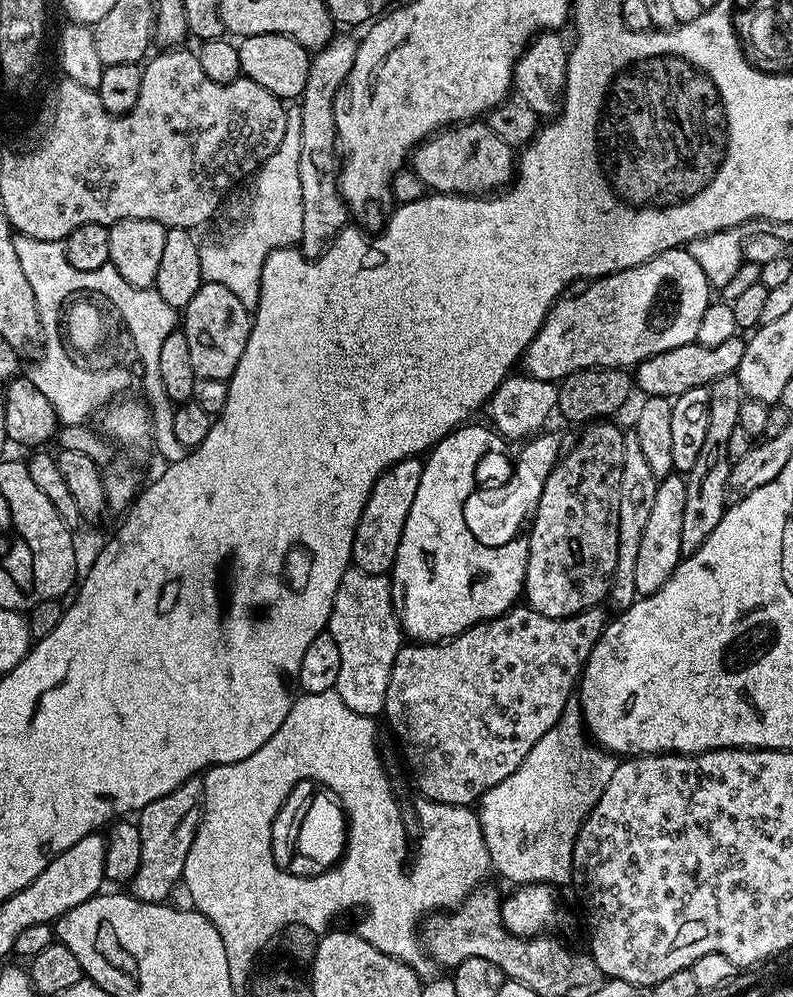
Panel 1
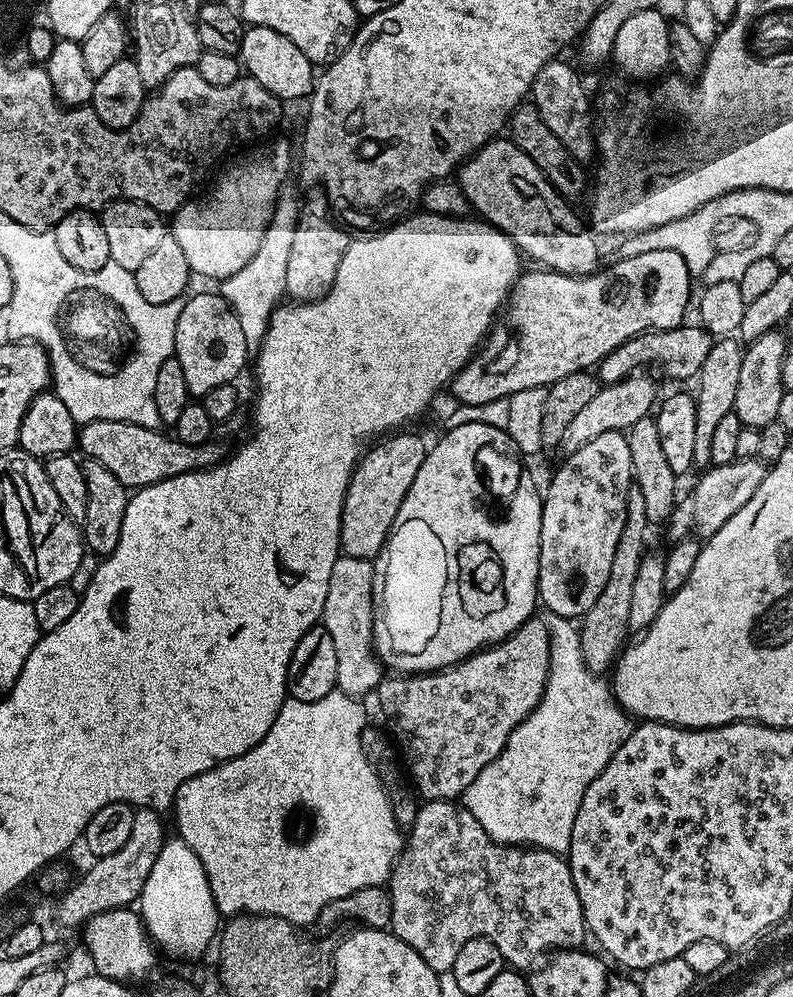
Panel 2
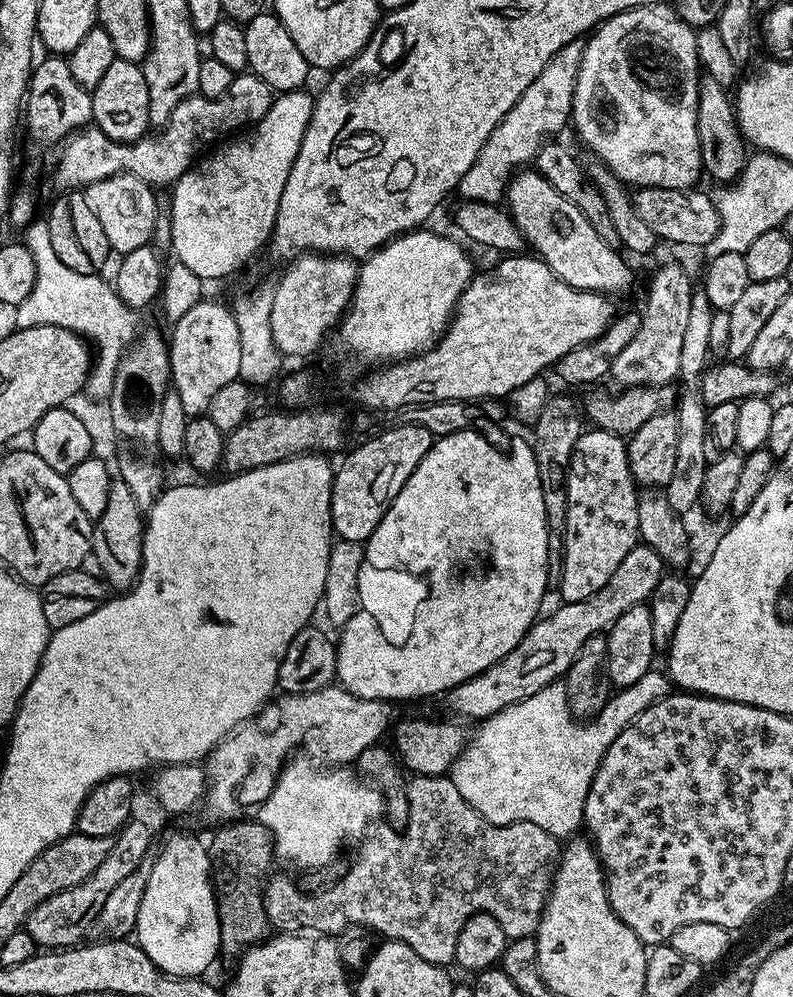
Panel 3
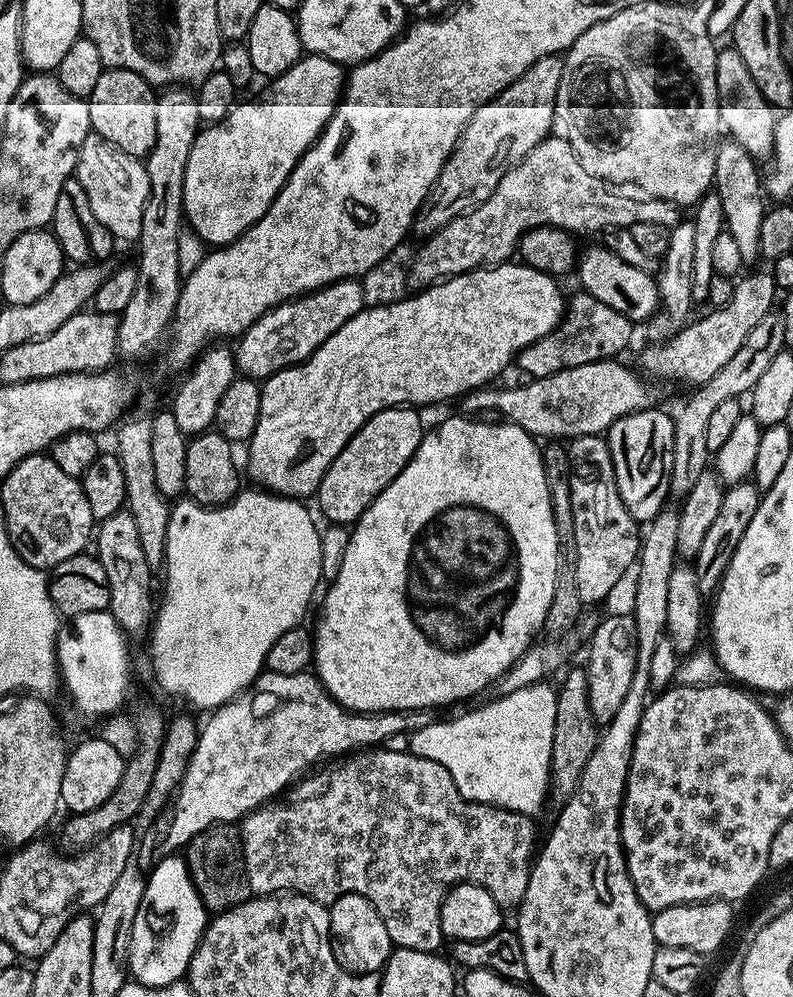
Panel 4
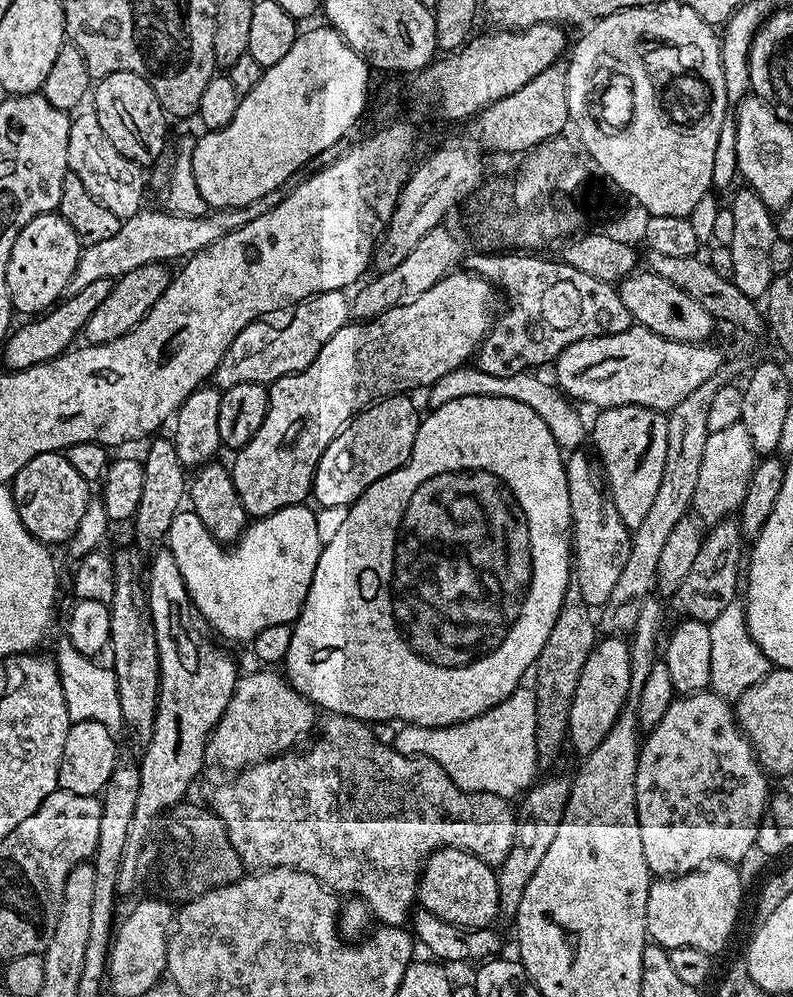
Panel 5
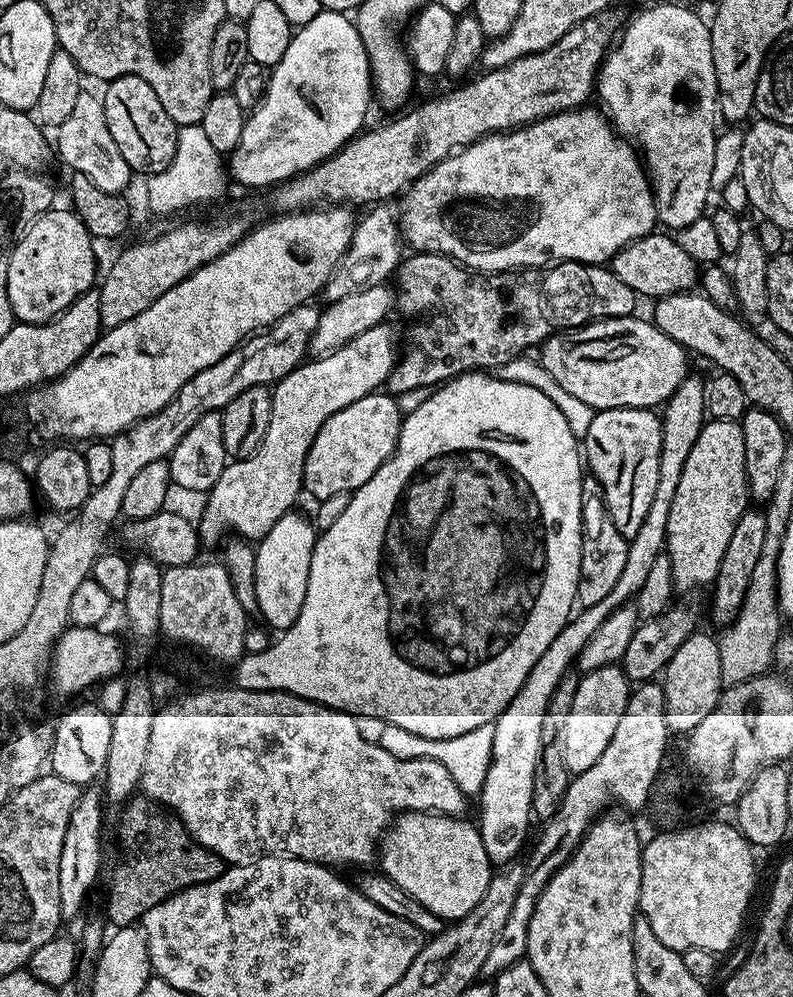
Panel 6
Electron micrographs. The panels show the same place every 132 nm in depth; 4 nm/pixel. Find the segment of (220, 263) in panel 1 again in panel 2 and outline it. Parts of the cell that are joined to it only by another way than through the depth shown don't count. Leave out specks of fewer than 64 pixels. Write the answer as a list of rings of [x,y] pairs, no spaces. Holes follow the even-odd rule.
[[[291,186],[285,187],[276,199],[272,220],[264,232],[254,258],[250,258],[250,262],[246,262],[246,266],[242,266],[238,274],[230,274],[230,278],[219,281],[218,295],[234,310],[234,318],[238,318],[238,323],[242,326],[242,335],[246,337],[249,353],[260,351],[260,344],[270,326],[270,318],[285,299],[286,269],[294,242],[294,230],[298,230],[301,203],[301,197],[296,197],[295,190]]]

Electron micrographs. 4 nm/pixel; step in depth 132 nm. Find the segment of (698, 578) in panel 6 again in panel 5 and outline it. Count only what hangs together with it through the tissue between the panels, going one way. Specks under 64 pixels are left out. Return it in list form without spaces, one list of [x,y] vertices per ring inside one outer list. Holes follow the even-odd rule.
[[[742,423],[725,426],[722,430],[709,432],[706,451],[702,454],[702,470],[698,474],[698,486],[694,486],[691,511],[705,525],[713,526],[739,513],[746,498],[746,486],[758,463],[758,455],[751,436]]]

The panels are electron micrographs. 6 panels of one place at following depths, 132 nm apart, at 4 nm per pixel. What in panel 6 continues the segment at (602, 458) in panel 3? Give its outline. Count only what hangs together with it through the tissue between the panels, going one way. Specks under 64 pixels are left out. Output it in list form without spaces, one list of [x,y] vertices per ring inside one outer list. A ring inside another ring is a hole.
[[[585,483],[582,490],[582,562],[576,591],[576,604],[581,609],[594,606],[609,594],[625,569],[629,537],[618,534],[618,528],[604,504],[604,493],[599,484]]]

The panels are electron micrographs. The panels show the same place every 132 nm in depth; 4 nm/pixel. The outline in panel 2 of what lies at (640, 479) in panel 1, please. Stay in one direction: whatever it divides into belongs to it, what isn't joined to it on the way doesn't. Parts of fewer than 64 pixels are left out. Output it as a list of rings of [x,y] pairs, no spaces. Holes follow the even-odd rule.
[[[634,486],[626,498],[626,526],[622,526],[622,538],[618,538],[618,547],[614,550],[610,578],[606,581],[606,587],[597,601],[581,619],[579,627],[580,645],[586,666],[597,675],[607,673],[615,665],[616,657],[619,656],[623,644],[627,641],[626,636],[629,637],[631,593],[634,590],[634,578],[638,578],[638,566],[642,566],[642,558],[646,555],[644,543],[648,540],[648,531],[650,531],[650,525],[646,518],[642,490]]]

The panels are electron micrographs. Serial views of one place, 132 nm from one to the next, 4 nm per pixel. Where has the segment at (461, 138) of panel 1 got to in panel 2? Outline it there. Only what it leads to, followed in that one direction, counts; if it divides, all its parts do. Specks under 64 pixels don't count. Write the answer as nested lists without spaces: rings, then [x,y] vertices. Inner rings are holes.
[[[493,138],[481,148],[477,148],[458,169],[458,183],[462,194],[466,194],[469,209],[481,221],[491,224],[499,232],[506,233],[527,259],[529,256],[530,259],[540,263],[537,265],[560,272],[563,276],[592,275],[602,264],[600,248],[595,240],[597,237],[591,231],[588,233],[584,229],[583,222],[576,217],[575,210],[568,205],[571,203],[556,191],[556,187],[546,179],[542,170],[538,170],[538,166],[534,166],[534,162],[530,162],[530,158],[522,154],[518,146],[514,146],[512,139],[500,139]]]

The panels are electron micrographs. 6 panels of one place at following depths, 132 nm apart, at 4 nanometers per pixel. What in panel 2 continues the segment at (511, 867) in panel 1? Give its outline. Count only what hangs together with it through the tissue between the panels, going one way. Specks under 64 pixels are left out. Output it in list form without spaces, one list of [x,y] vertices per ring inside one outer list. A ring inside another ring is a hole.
[[[549,615],[546,623],[552,649],[550,650],[550,662],[548,663],[548,682],[544,687],[542,698],[536,709],[512,731],[502,754],[498,754],[498,758],[494,758],[494,762],[490,762],[486,766],[486,770],[482,770],[482,774],[478,774],[478,778],[474,778],[474,782],[470,782],[470,786],[464,791],[462,804],[463,807],[470,810],[470,814],[474,814],[474,818],[478,818],[478,826],[482,826],[482,830],[486,830],[486,834],[490,834],[490,838],[494,838],[494,842],[541,848],[547,852],[564,854],[567,853],[570,846],[570,830],[574,830],[574,818],[578,818],[578,806],[582,806],[582,794],[586,794],[586,786],[590,786],[590,782],[594,782],[594,778],[598,778],[598,774],[602,774],[602,770],[606,770],[606,762],[610,762],[610,758],[614,758],[614,754],[618,754],[618,746],[622,746],[622,742],[626,742],[626,738],[630,738],[634,720],[629,713],[620,707],[620,703],[612,695],[609,681],[603,675],[597,675],[587,668],[580,645],[579,627],[566,616]]]

